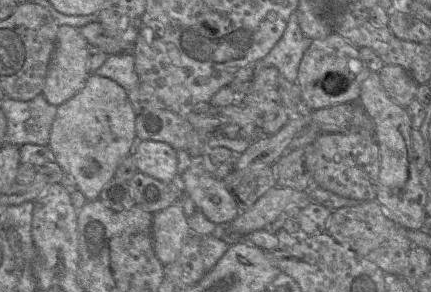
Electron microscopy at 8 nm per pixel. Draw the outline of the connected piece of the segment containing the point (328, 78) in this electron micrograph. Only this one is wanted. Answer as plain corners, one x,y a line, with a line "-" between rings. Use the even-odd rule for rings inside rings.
336,33
312,40
299,65
297,83
304,105
309,110
329,108
348,102
358,102
362,82
371,70
359,49

